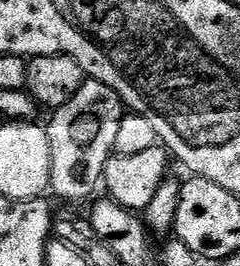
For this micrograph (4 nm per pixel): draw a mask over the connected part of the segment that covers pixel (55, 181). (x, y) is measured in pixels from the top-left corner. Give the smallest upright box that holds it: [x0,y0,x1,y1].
[46,80,126,202]

